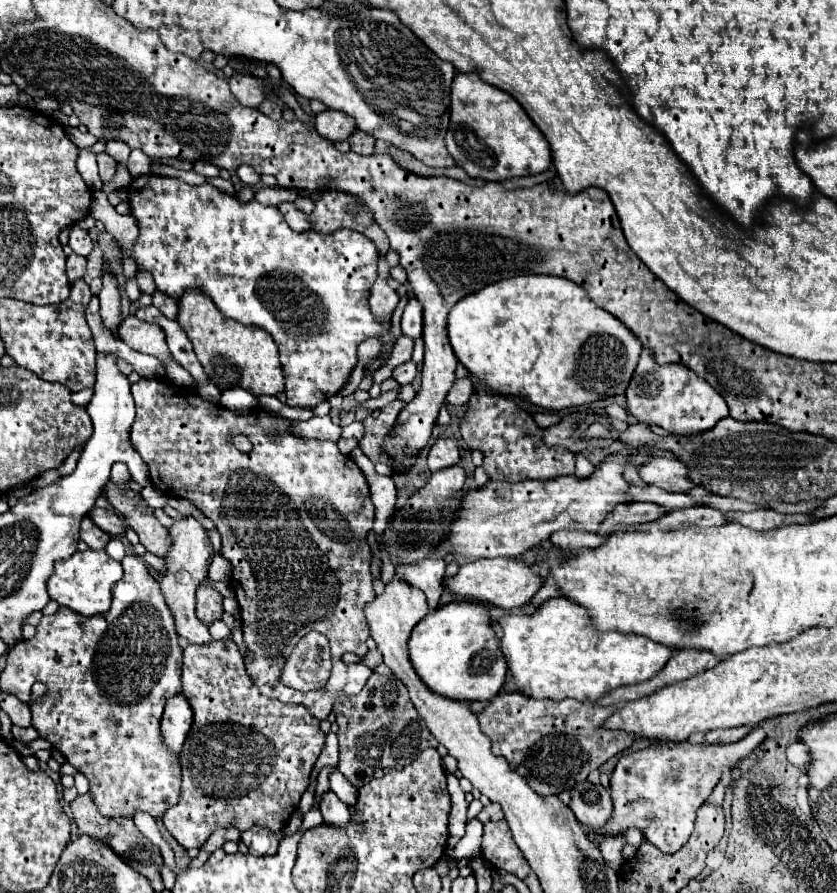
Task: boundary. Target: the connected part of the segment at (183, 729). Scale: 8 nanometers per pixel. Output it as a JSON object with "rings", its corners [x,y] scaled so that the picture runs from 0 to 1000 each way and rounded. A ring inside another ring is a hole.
{"rings":[[[213,776],[203,785],[198,785],[198,794],[191,812],[196,834],[208,843],[208,848],[215,848],[227,812],[229,812],[229,794],[220,783],[220,778]]]}

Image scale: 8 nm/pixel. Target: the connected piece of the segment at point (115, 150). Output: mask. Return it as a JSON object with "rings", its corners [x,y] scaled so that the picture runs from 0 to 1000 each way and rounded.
{"rings":[[[127,158],[127,169],[139,183],[151,183],[153,174],[155,174],[155,165],[151,165],[151,160],[146,158]]]}

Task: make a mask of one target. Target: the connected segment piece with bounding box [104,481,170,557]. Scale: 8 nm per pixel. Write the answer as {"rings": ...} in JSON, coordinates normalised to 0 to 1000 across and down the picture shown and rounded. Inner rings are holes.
{"rings":[[[131,541],[124,545],[124,552],[134,568],[151,579],[151,586],[165,597],[167,608],[184,622],[196,624],[196,619],[203,615],[203,601],[198,599],[198,590],[194,590],[184,577],[182,570],[167,559],[162,550],[158,550],[151,541]]]}

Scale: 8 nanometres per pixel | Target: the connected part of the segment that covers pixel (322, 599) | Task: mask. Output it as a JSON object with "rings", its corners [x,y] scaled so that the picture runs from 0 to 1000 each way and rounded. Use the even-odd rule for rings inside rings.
{"rings":[[[167,424],[165,429],[158,431],[158,445],[162,449],[162,469],[160,469],[160,476],[155,480],[155,496],[158,501],[167,507],[167,512],[172,514],[172,518],[177,521],[179,525],[179,539],[184,545],[189,545],[194,552],[203,554],[203,557],[215,557],[215,559],[225,559],[229,566],[234,566],[246,579],[251,579],[256,586],[258,586],[258,592],[260,597],[265,599],[265,624],[270,624],[277,633],[277,653],[280,653],[280,664],[282,664],[282,671],[287,675],[287,691],[289,691],[289,707],[292,707],[292,720],[296,725],[296,731],[294,731],[294,754],[299,756],[299,760],[303,763],[303,767],[311,772],[313,778],[318,781],[327,781],[337,787],[361,787],[370,794],[370,798],[380,805],[389,805],[392,798],[399,794],[399,787],[404,783],[404,776],[411,776],[413,781],[425,781],[444,749],[440,749],[432,738],[435,733],[440,731],[437,727],[437,716],[440,716],[440,702],[437,702],[437,691],[432,689],[432,680],[447,671],[447,660],[444,660],[444,642],[442,642],[442,630],[444,630],[444,622],[442,622],[442,613],[437,608],[437,597],[444,592],[444,583],[447,583],[447,566],[442,561],[442,550],[440,550],[440,541],[437,541],[437,534],[435,530],[428,525],[428,521],[406,507],[406,503],[401,501],[401,496],[397,494],[378,494],[378,492],[358,492],[354,487],[349,487],[344,483],[344,476],[346,471],[344,469],[337,469],[337,467],[330,467],[330,465],[323,465],[313,458],[306,458],[306,460],[299,460],[299,462],[292,462],[292,465],[284,465],[284,462],[277,462],[277,460],[270,460],[270,456],[265,454],[258,454],[258,451],[246,451],[244,447],[239,447],[234,442],[234,438],[229,433],[213,433],[208,431],[205,427],[201,424]],[[280,487],[294,487],[299,492],[299,496],[303,498],[299,507],[287,507],[280,498],[277,498],[277,489]],[[370,707],[382,707],[392,713],[394,718],[394,727],[397,727],[397,754],[394,754],[394,760],[389,763],[387,772],[380,772],[380,774],[351,774],[337,765],[332,765],[332,747],[337,747],[337,738],[342,738],[342,733],[346,733],[346,729],[351,727],[351,722],[356,720],[356,716],[361,716],[361,711],[370,709]],[[413,729],[421,729],[428,733],[428,742],[423,745],[411,745],[406,740],[406,733],[413,731]]]}

